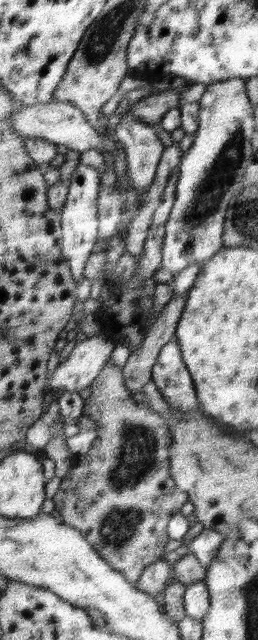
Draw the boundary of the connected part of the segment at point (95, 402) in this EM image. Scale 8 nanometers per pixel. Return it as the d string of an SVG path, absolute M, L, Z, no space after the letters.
M110 358L106 361L103 369L99 371L99 374L95 377L93 383L91 383L90 388L91 395L86 399L83 414L99 425L99 429L95 431L97 432L97 438L93 441L91 450L89 450L87 454L77 458L79 462L77 466L73 466L71 472L61 480L59 489L52 498L52 501L54 502L55 510L61 514L62 522L82 532L85 538L91 543L93 550L97 551L113 569L121 571L129 583L133 583L133 585L137 586L137 580L139 580L139 577L143 574L143 569L145 569L148 564L153 564L157 559L163 558L165 545L169 542L166 531L168 522L173 515L180 512L181 507L188 501L187 493L177 488L175 479L171 478L171 473L169 473L169 448L171 448L171 444L173 444L173 430L171 429L174 429L174 424L161 417L160 414L155 412L146 402L137 403L133 399L124 384L124 376L121 367L117 367L115 362Z

